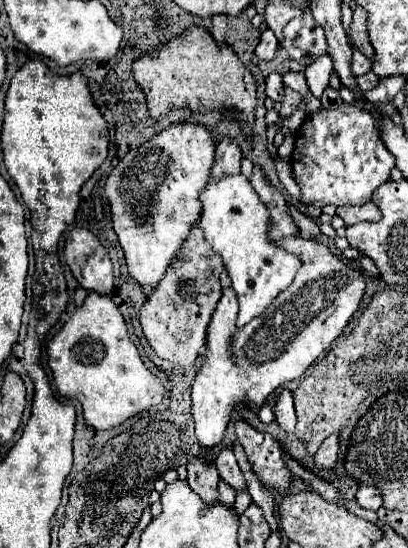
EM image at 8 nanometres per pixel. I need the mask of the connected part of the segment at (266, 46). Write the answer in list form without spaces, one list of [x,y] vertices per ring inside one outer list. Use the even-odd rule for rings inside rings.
[[[264,29],[262,39],[260,39],[260,43],[256,45],[256,49],[254,49],[254,55],[258,55],[258,57],[264,59],[264,61],[270,61],[270,59],[274,59],[276,49],[278,49],[278,39],[274,37],[274,31]]]

